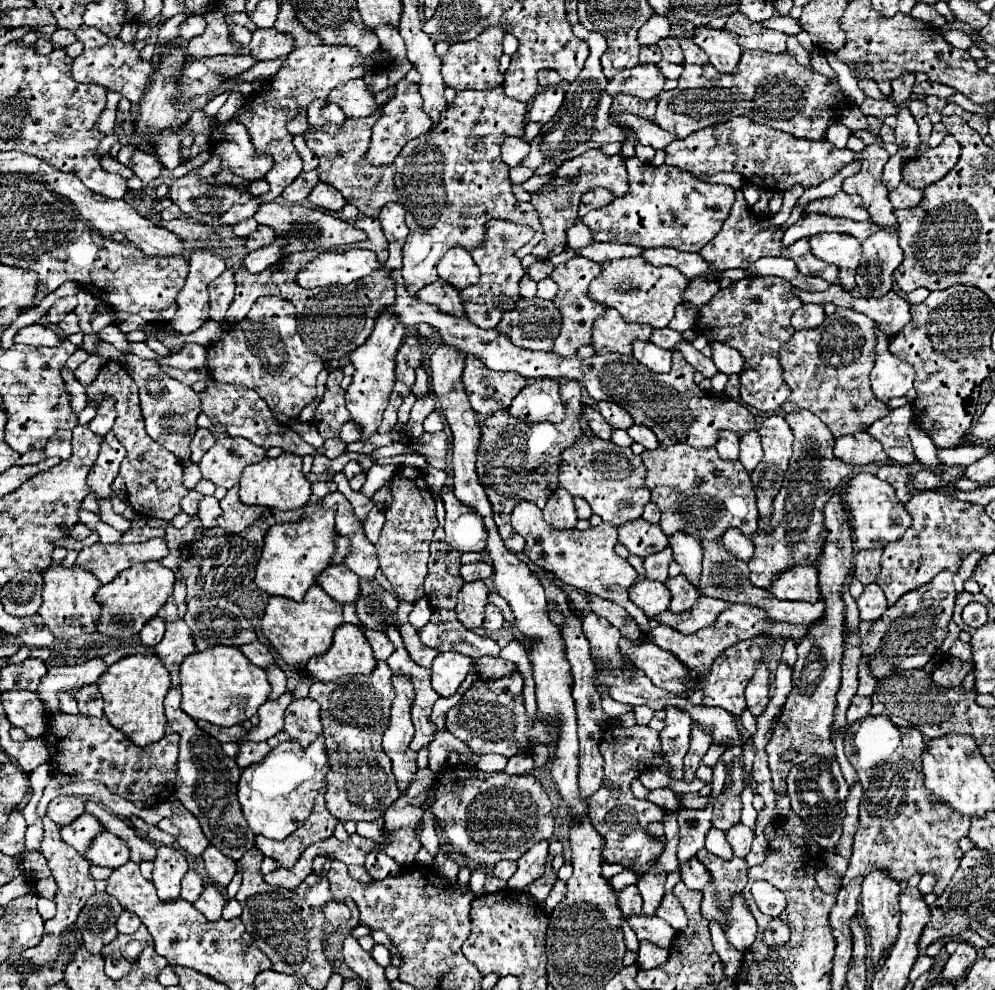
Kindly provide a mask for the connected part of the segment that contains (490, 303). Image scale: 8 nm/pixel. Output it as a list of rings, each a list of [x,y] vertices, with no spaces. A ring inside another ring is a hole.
[[[491,218],[485,224],[485,242],[471,250],[471,256],[481,270],[481,278],[477,284],[471,284],[461,290],[461,300],[463,300],[465,312],[475,326],[495,328],[501,322],[503,314],[517,306],[517,300],[521,298],[519,282],[525,276],[525,270],[521,266],[521,260],[515,256],[515,252],[523,244],[527,244],[531,238],[533,238],[533,230],[527,226],[519,226],[519,224],[497,220],[497,218]]]

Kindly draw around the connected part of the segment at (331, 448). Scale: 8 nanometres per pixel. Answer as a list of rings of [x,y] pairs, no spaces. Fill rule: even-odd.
[[[339,438],[337,440],[325,440],[325,446],[319,452],[323,452],[327,458],[339,458],[341,454],[347,452],[347,446]]]

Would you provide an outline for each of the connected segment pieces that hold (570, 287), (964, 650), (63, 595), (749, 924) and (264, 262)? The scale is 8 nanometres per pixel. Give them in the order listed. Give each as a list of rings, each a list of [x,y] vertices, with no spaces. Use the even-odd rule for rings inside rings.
[[[575,256],[571,258],[569,262],[565,264],[559,264],[551,278],[559,284],[559,292],[555,296],[555,306],[559,308],[561,312],[561,318],[563,318],[563,324],[561,324],[561,332],[553,344],[553,352],[559,354],[561,358],[567,358],[567,356],[573,356],[577,352],[577,348],[585,346],[585,344],[591,344],[591,330],[593,330],[593,322],[607,310],[605,304],[599,304],[595,300],[591,300],[587,296],[587,290],[589,290],[589,284],[603,272],[603,266],[599,262],[593,262],[589,258],[583,258],[583,256]]]
[[[957,640],[957,642],[951,646],[949,654],[951,654],[953,658],[961,660],[961,662],[969,662],[969,660],[971,660],[971,646],[965,644],[965,642],[961,642],[961,640]]]
[[[59,564],[49,566],[43,572],[43,604],[39,616],[45,620],[55,638],[81,638],[97,632],[97,618],[101,616],[101,604],[95,600],[95,592],[101,582],[83,568],[63,568]]]
[[[741,892],[733,894],[731,898],[731,906],[729,906],[729,926],[725,930],[727,940],[737,948],[737,950],[747,950],[753,940],[755,940],[755,932],[757,932],[757,922],[747,906],[747,900]]]
[[[275,238],[275,242],[271,246],[265,246],[261,250],[255,250],[255,252],[249,252],[245,258],[243,258],[243,266],[249,270],[249,272],[261,272],[265,268],[269,268],[271,264],[275,264],[279,258],[281,258],[281,248],[285,246],[285,240],[283,238]]]

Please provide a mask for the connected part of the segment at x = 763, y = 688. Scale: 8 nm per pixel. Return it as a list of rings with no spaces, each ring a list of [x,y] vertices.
[[[759,664],[755,676],[745,688],[745,698],[747,698],[747,708],[751,710],[753,716],[761,716],[769,704],[769,670],[767,664]]]

